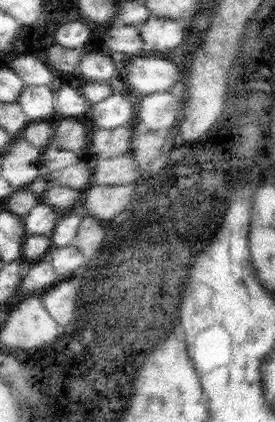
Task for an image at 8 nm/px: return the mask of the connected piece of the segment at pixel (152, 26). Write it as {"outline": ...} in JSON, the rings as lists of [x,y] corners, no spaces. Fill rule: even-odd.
{"outline":[[[151,16],[141,28],[141,38],[145,47],[167,52],[183,42],[185,28],[172,19]]]}

